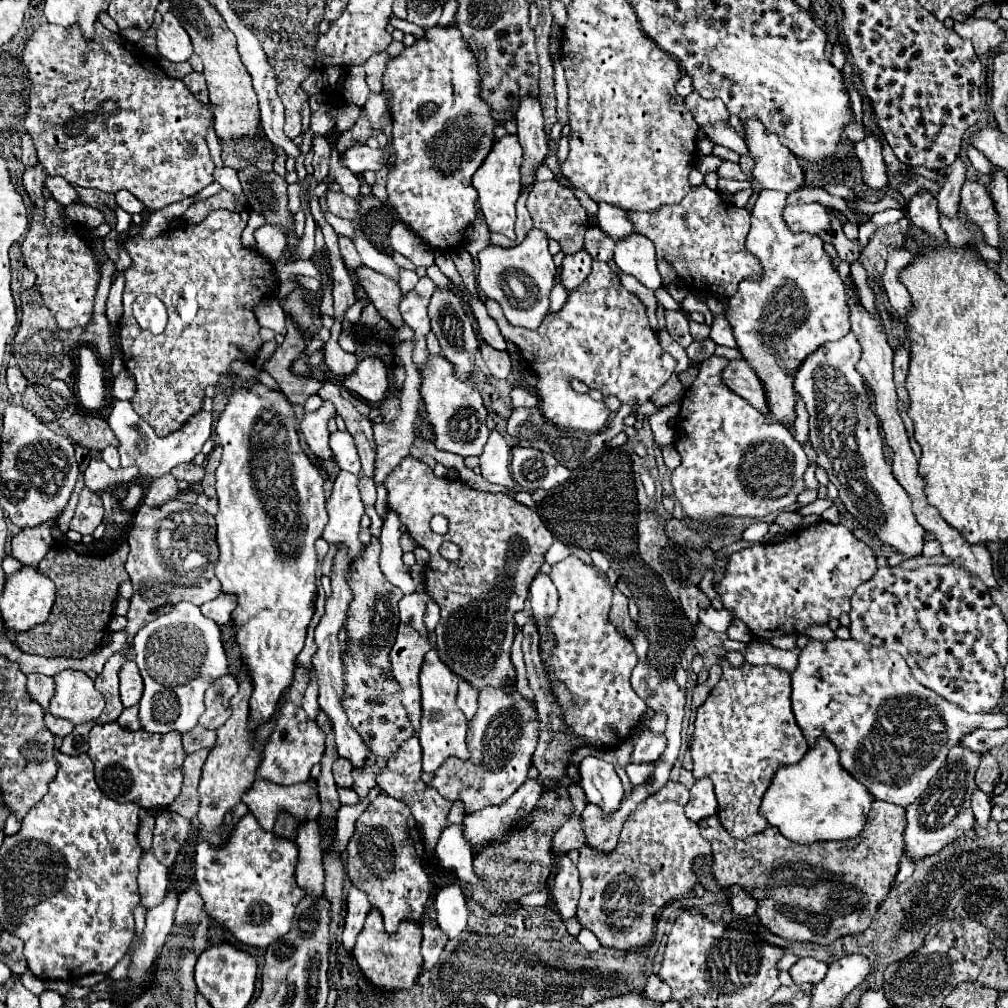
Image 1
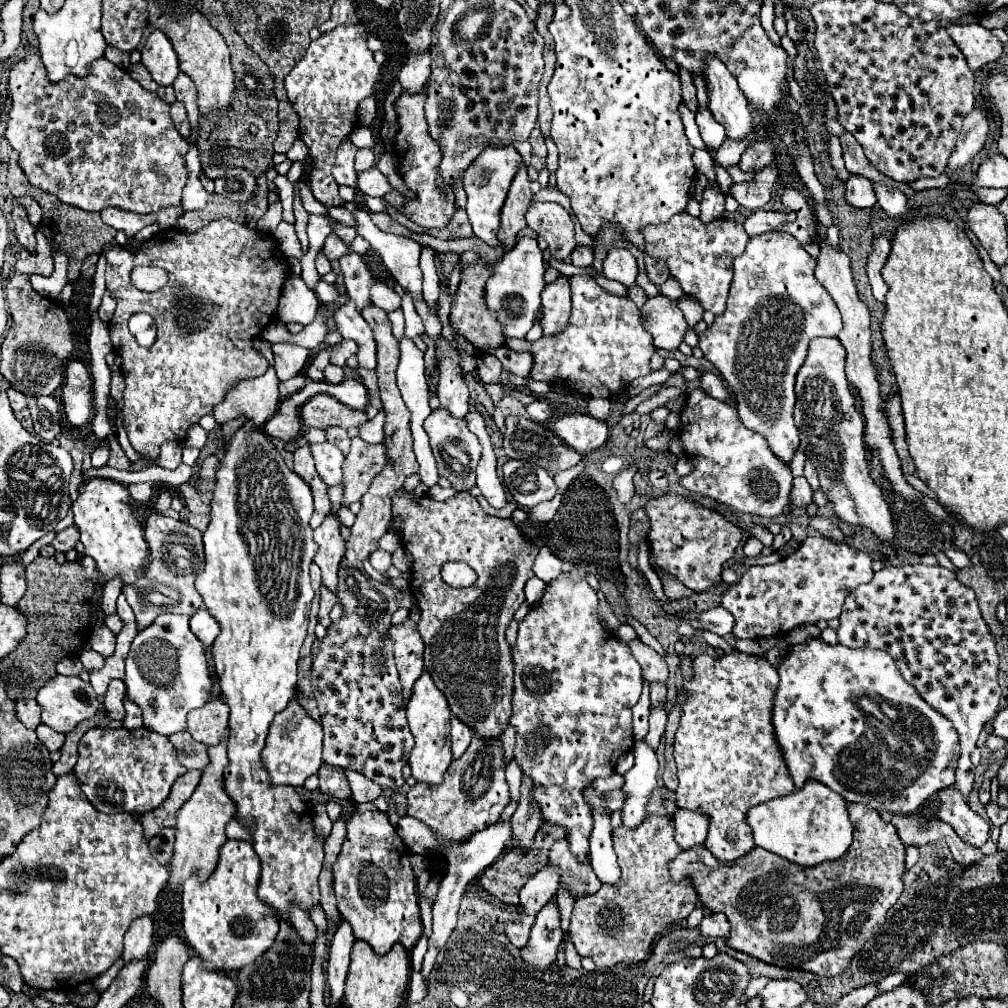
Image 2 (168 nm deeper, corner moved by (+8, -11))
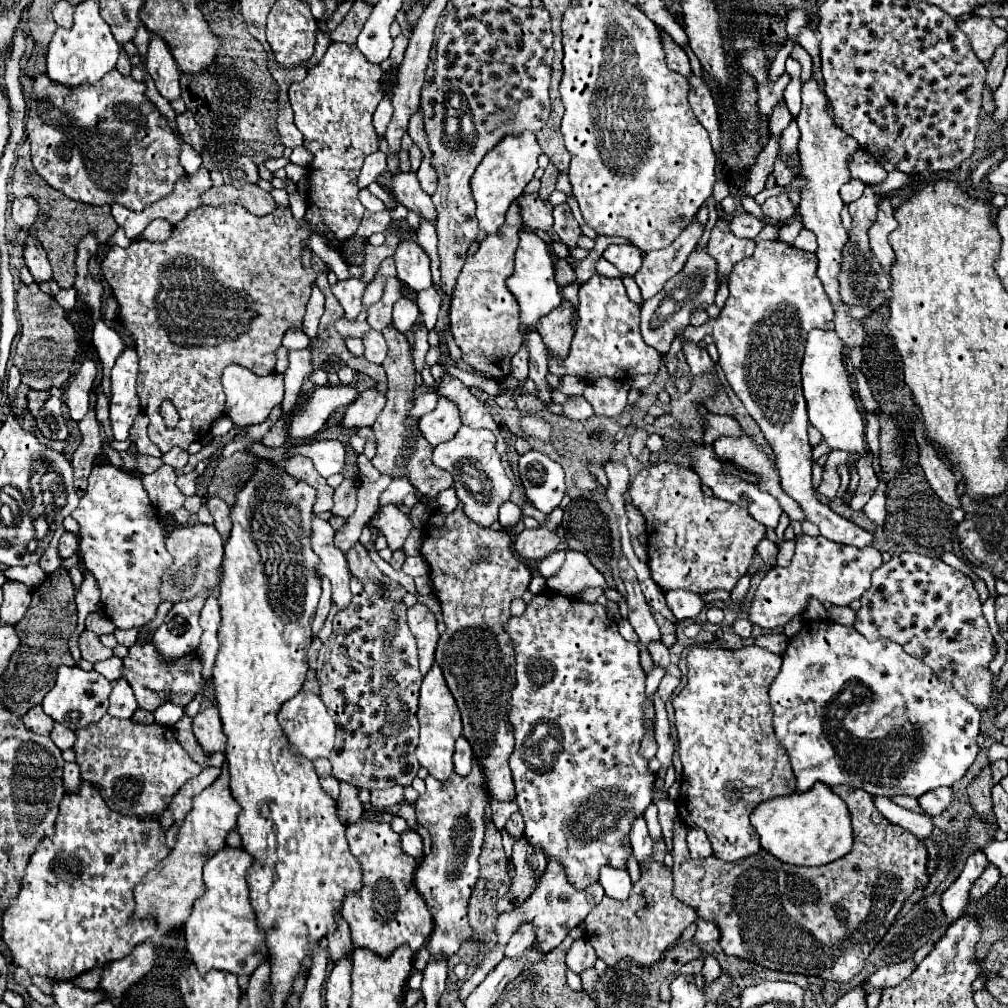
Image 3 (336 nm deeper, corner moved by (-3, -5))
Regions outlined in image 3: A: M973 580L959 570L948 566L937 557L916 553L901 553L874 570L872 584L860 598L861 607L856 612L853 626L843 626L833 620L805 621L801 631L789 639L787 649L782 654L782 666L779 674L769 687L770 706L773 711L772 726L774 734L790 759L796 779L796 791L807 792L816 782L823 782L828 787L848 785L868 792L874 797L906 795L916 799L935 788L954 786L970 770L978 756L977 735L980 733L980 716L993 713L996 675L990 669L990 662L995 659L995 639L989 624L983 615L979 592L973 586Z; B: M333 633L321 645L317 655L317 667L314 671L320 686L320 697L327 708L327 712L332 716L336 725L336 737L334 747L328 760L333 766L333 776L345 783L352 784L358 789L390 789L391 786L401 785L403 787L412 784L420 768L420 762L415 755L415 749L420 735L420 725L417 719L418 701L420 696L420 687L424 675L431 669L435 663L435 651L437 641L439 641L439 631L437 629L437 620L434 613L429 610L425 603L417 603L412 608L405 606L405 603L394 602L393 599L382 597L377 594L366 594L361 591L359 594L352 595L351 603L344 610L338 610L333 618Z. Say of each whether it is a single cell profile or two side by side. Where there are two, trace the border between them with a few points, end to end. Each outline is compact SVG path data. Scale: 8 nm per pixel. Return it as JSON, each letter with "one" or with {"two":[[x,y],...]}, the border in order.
{"A":{"two":[[852,626],[868,638],[882,636],[896,641],[958,691],[980,714]]},"B":{"two":[[408,608],[405,611],[407,626],[415,641],[418,667],[423,675]]}}

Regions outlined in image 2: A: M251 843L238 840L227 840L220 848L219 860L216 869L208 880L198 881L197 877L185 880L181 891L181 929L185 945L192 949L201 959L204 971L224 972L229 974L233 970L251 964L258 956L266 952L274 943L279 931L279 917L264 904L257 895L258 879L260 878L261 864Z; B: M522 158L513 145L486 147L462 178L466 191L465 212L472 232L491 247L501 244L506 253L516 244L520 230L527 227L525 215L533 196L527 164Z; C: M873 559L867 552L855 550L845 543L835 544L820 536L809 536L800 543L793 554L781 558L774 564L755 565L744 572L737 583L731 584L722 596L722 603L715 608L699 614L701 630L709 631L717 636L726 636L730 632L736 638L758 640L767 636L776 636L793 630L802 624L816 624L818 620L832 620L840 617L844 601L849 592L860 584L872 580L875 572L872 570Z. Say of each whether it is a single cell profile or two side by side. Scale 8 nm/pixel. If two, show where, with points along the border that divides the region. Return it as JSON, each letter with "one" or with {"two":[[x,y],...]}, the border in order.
{"A":"one","B":{"two":[[523,162],[518,167],[511,181],[500,209],[499,227],[496,235],[500,243]]},"C":{"two":[[720,605],[733,617],[732,631]]}}

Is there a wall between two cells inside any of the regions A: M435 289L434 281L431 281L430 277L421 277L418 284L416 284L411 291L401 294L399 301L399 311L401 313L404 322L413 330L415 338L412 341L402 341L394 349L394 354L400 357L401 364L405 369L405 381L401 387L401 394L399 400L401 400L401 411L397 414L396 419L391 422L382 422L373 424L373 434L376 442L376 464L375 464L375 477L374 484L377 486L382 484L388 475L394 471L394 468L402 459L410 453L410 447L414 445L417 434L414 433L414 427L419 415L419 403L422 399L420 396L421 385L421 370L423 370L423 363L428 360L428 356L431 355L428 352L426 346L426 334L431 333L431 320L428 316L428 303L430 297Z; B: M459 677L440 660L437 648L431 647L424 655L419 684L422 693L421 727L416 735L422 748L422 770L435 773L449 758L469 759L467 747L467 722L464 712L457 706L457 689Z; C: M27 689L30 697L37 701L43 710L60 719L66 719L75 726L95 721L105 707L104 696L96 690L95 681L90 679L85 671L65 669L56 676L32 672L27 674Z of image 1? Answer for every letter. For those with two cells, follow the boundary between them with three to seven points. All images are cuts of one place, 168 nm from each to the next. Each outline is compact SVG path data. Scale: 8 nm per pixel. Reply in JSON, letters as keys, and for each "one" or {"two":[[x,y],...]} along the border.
{"A":{"two":[[414,339],[412,360],[419,371]]},"B":"one","C":{"two":[[54,676],[54,691],[49,700],[48,710]]}}

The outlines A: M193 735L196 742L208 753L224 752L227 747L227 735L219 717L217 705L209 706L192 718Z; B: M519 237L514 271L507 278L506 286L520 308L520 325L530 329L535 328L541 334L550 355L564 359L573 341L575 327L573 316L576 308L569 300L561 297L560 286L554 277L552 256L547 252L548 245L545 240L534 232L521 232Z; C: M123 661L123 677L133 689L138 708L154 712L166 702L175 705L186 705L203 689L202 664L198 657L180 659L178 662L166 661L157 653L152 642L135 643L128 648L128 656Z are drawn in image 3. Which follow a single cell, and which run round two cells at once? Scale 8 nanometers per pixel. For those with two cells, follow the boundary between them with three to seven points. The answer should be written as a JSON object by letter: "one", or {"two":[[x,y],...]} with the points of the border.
{"A":"one","B":{"two":[[564,299],[545,314],[535,327]]},"C":"one"}

